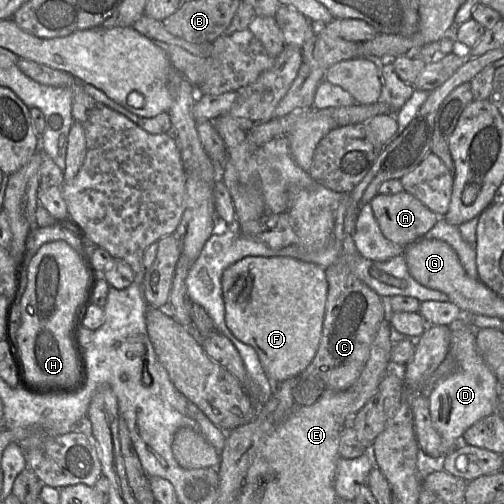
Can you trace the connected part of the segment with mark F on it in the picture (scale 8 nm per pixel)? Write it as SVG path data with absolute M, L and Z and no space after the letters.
M248 256L228 267L221 283L227 327L255 349L273 385L300 375L314 359L321 338L328 293L325 268L290 256Z

